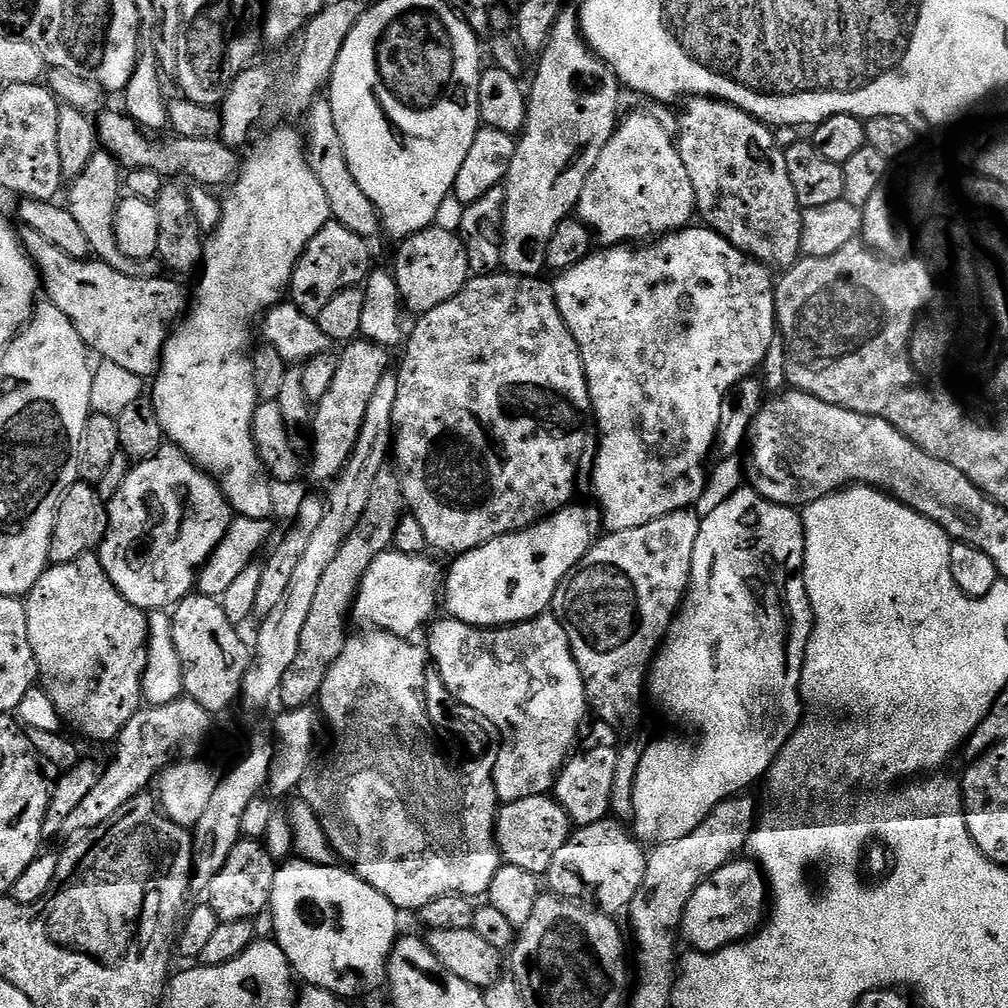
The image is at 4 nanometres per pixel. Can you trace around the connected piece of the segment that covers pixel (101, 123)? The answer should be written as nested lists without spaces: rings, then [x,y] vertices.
[[[123,111],[99,113],[95,121],[96,135],[101,149],[108,151],[124,170],[145,168],[154,170],[165,178],[180,178],[189,176],[192,182],[209,190],[216,190],[219,184],[227,185],[236,179],[238,169],[242,163],[237,149],[228,148],[223,140],[203,140],[202,138],[186,138],[173,135],[172,140],[155,140],[155,135],[149,134],[141,128],[131,116]]]

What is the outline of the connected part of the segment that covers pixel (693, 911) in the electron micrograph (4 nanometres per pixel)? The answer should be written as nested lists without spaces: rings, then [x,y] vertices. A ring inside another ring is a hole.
[[[737,858],[728,864],[724,868],[720,868],[716,873],[710,877],[706,882],[702,882],[702,886],[698,886],[698,890],[694,890],[694,894],[690,898],[690,902],[686,906],[686,914],[684,915],[684,927],[682,929],[683,939],[689,940],[694,947],[697,948],[697,953],[700,954],[711,954],[713,952],[718,952],[727,949],[730,944],[738,944],[741,940],[747,940],[749,936],[753,935],[765,923],[766,920],[766,909],[770,904],[770,889],[766,883],[766,877],[760,870],[760,865],[756,863],[755,860],[751,858]]]

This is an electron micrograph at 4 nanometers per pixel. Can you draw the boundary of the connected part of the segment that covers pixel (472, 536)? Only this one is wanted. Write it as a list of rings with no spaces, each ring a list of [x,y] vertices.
[[[501,271],[499,274],[491,276],[473,275],[465,284],[463,290],[454,298],[450,298],[446,302],[442,302],[442,306],[434,306],[434,310],[423,313],[419,317],[420,320],[412,328],[406,336],[406,343],[403,345],[404,361],[398,367],[398,402],[394,402],[392,407],[392,426],[394,429],[394,464],[398,469],[400,484],[404,488],[404,502],[407,511],[412,512],[412,516],[416,519],[416,524],[420,527],[420,532],[424,535],[424,540],[432,548],[437,548],[440,552],[452,552],[451,554],[459,554],[469,552],[478,546],[482,546],[491,540],[497,540],[499,536],[509,536],[511,532],[521,532],[522,529],[530,527],[532,524],[538,523],[540,520],[552,516],[556,512],[561,512],[563,508],[569,507],[573,503],[572,495],[576,492],[576,475],[580,472],[580,459],[584,456],[584,451],[589,451],[590,440],[588,444],[588,428],[590,432],[590,421],[592,415],[592,399],[588,393],[588,383],[586,382],[586,374],[584,373],[584,363],[580,357],[580,347],[578,342],[574,342],[574,338],[570,334],[570,330],[566,326],[566,322],[562,318],[562,314],[556,305],[556,295],[552,292],[551,283],[545,282],[543,279],[535,276],[513,276],[511,272]]]

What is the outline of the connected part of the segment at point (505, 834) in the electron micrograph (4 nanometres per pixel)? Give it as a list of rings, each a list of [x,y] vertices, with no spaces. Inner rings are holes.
[[[551,795],[531,796],[504,804],[496,813],[496,845],[505,864],[522,866],[537,874],[547,873],[554,856],[566,846],[574,825],[566,810]]]

